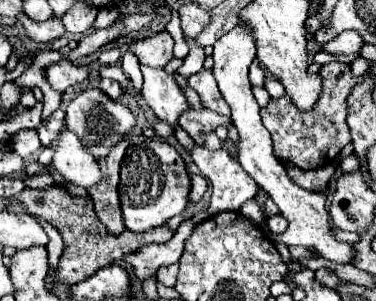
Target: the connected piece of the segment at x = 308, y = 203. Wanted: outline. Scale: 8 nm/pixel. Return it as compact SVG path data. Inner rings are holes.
M242 22L240 26L230 30L226 36L222 36L214 44L214 70L212 72L216 76L216 82L218 82L218 88L224 96L224 100L232 108L230 118L232 118L232 122L238 128L238 134L240 134L240 158L238 158L240 166L258 182L260 188L264 188L270 194L274 204L280 208L280 214L288 220L286 232L268 234L268 238L276 244L312 248L330 262L336 262L340 266L348 266L348 264L352 266L356 250L354 250L352 244L336 240L336 236L330 228L328 212L326 212L325 193L310 192L310 190L296 186L288 178L282 162L278 162L278 158L274 158L274 154L272 154L270 132L264 128L264 124L260 120L260 114L258 114L260 108L258 108L258 102L252 94L252 86L248 82L248 66L252 64L254 58L256 58L254 36L250 34L250 26L246 26L246 22Z

